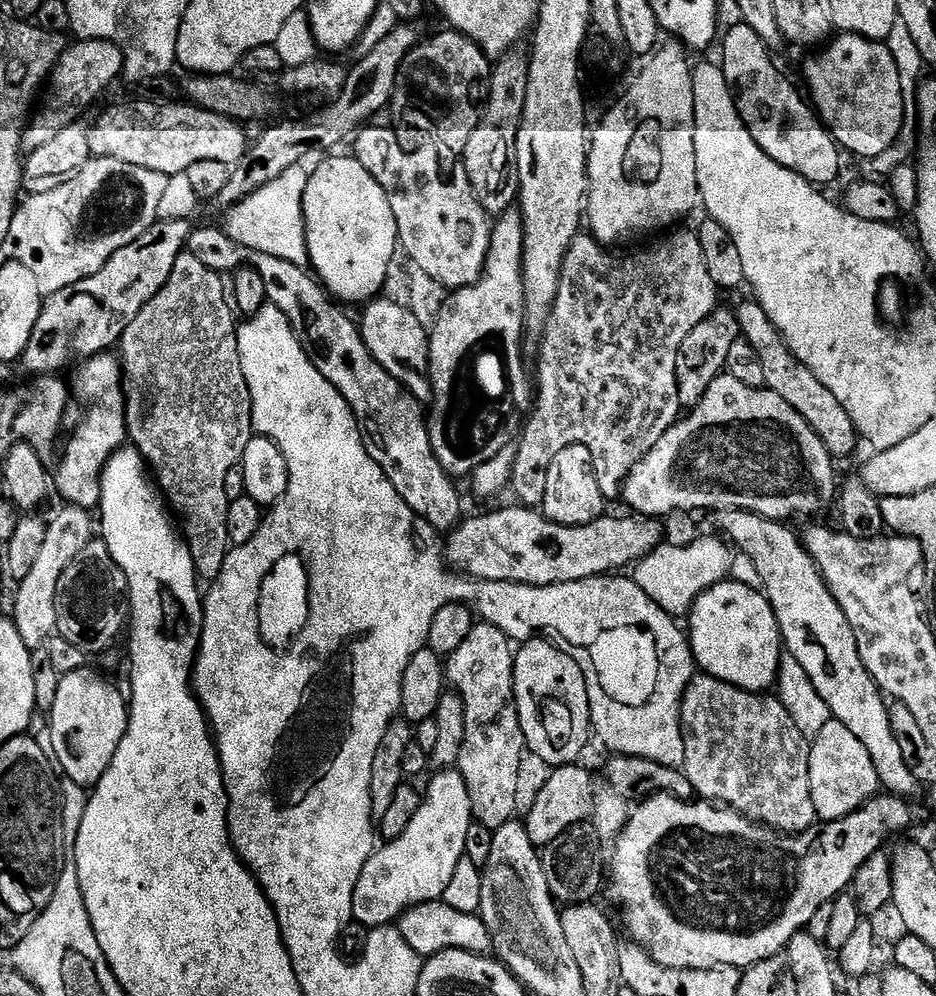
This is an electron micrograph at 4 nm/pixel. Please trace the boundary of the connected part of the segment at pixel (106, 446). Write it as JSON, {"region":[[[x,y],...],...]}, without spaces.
{"region":[[[111,351],[102,352],[99,356],[90,356],[76,372],[72,380],[72,388],[76,396],[88,409],[76,428],[76,433],[68,440],[64,448],[64,457],[60,460],[56,472],[54,468],[54,492],[61,496],[65,505],[96,510],[100,507],[100,479],[104,473],[106,462],[119,448],[126,444],[126,425],[124,423],[124,370],[120,367],[119,355]]]}

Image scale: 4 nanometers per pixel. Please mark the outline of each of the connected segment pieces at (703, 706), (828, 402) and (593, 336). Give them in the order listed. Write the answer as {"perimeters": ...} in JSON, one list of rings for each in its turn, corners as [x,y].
{"perimeters":[[[[707,674],[693,675],[680,703],[680,729],[684,735],[682,771],[697,797],[719,802],[775,832],[795,834],[817,823],[810,794],[810,744],[775,695],[747,692]]],[[[749,302],[741,308],[737,307],[735,313],[740,323],[741,337],[754,348],[757,361],[762,364],[766,387],[778,394],[778,398],[785,400],[795,412],[802,414],[810,430],[814,430],[814,434],[822,438],[822,446],[826,446],[833,458],[850,455],[856,448],[858,433],[850,414],[842,410],[842,402],[838,402],[838,398],[834,398],[834,394],[830,394],[830,390],[826,390],[826,386],[822,386],[822,382],[818,382],[818,378],[810,374],[807,366],[798,362],[787,342],[780,339],[779,330],[770,322],[766,310],[762,310],[760,304]]],[[[673,231],[673,232],[672,232],[672,233],[671,233],[671,234],[668,234],[668,235],[672,235],[672,234],[673,234],[673,236],[668,236],[668,237],[666,237],[666,238],[665,238],[665,240],[664,240],[664,241],[662,241],[662,242],[661,242],[661,244],[660,244],[660,245],[658,245],[658,246],[657,246],[657,248],[652,248],[652,249],[650,249],[650,250],[649,250],[649,252],[640,252],[640,253],[638,253],[638,254],[637,254],[637,256],[615,256],[615,254],[614,254],[614,253],[612,253],[612,252],[615,252],[615,251],[612,251],[612,250],[609,250],[609,249],[608,249],[608,248],[607,248],[607,247],[605,247],[605,245],[603,245],[603,244],[599,244],[599,242],[598,242],[598,241],[596,241],[596,240],[595,240],[595,238],[594,238],[594,237],[592,237],[592,236],[591,236],[591,235],[590,235],[590,234],[577,234],[577,236],[576,236],[576,237],[575,237],[575,238],[574,238],[574,242],[570,242],[570,246],[569,246],[569,247],[568,247],[568,249],[567,249],[567,250],[566,250],[566,254],[565,254],[565,255],[564,255],[564,261],[563,261],[563,262],[562,262],[562,270],[561,270],[561,271],[560,271],[560,281],[559,281],[559,282],[558,282],[558,294],[557,294],[557,295],[556,295],[556,301],[555,301],[555,302],[554,302],[554,306],[553,306],[553,307],[552,307],[552,316],[551,316],[551,318],[549,318],[549,320],[548,320],[548,324],[547,324],[547,326],[546,326],[546,327],[545,327],[545,328],[544,328],[544,335],[543,335],[543,336],[541,336],[541,337],[539,337],[539,340],[538,340],[538,344],[540,344],[540,365],[538,365],[538,366],[537,366],[537,368],[536,368],[536,372],[535,372],[535,368],[534,368],[534,403],[533,403],[533,404],[532,404],[532,405],[531,405],[531,408],[530,408],[530,411],[529,411],[529,412],[528,412],[528,413],[527,413],[527,416],[526,416],[526,419],[525,419],[525,420],[524,420],[524,421],[523,421],[523,424],[522,424],[522,427],[521,427],[521,428],[520,428],[520,429],[519,429],[519,432],[518,432],[518,439],[517,439],[517,440],[516,440],[516,441],[515,441],[515,444],[514,444],[514,447],[515,447],[515,449],[516,449],[516,457],[515,457],[515,458],[514,458],[514,466],[513,466],[513,467],[512,467],[512,478],[511,478],[511,481],[510,481],[510,492],[513,492],[513,494],[514,494],[514,495],[516,495],[516,496],[517,496],[517,498],[515,498],[515,499],[516,499],[516,500],[517,500],[517,501],[519,501],[519,503],[520,503],[520,504],[521,504],[521,505],[523,505],[523,506],[524,506],[524,507],[525,507],[525,508],[532,508],[532,509],[539,509],[539,508],[540,508],[540,507],[541,507],[541,505],[543,505],[543,503],[544,503],[544,487],[545,487],[545,486],[546,486],[546,474],[547,474],[547,473],[548,473],[548,467],[549,467],[549,466],[550,466],[550,462],[551,462],[551,461],[552,461],[552,459],[553,459],[553,458],[554,458],[554,454],[555,454],[555,453],[556,453],[556,452],[561,452],[561,451],[562,451],[562,450],[563,450],[563,449],[564,449],[564,448],[565,448],[565,447],[566,447],[566,446],[574,446],[574,445],[575,445],[575,444],[581,444],[581,445],[582,445],[582,446],[586,446],[586,447],[587,447],[587,448],[588,448],[588,449],[589,449],[589,450],[590,450],[590,454],[591,454],[591,455],[592,455],[592,469],[593,469],[593,470],[594,470],[594,471],[595,471],[595,472],[597,472],[597,473],[598,473],[598,475],[599,475],[599,478],[600,478],[600,489],[601,489],[601,490],[602,490],[602,494],[603,494],[603,495],[604,495],[604,499],[605,499],[605,501],[608,501],[608,502],[612,502],[612,500],[617,500],[617,501],[619,501],[619,500],[620,500],[620,499],[621,499],[621,496],[622,496],[622,485],[623,485],[623,482],[624,482],[624,479],[625,479],[625,478],[626,478],[626,477],[627,477],[627,476],[628,476],[628,475],[629,475],[629,474],[630,474],[630,470],[631,470],[631,469],[632,469],[632,468],[633,468],[633,467],[634,467],[634,466],[635,466],[635,464],[637,464],[637,463],[638,463],[638,462],[642,462],[642,458],[643,458],[643,457],[644,457],[644,456],[645,456],[645,455],[646,455],[646,454],[650,454],[650,450],[651,450],[651,449],[652,449],[652,448],[653,448],[653,446],[655,446],[655,445],[656,445],[656,443],[657,443],[657,442],[658,442],[658,438],[662,438],[662,434],[666,434],[666,430],[670,430],[670,429],[671,429],[671,428],[672,428],[672,425],[673,425],[673,424],[675,424],[675,423],[676,423],[676,421],[677,421],[677,420],[679,420],[679,419],[680,419],[680,417],[681,417],[681,415],[682,415],[682,409],[681,409],[681,406],[680,406],[680,399],[679,399],[679,398],[678,398],[678,374],[677,374],[677,373],[676,373],[676,367],[677,367],[677,366],[678,366],[678,350],[679,350],[679,349],[680,349],[680,347],[681,347],[681,346],[682,346],[682,342],[683,342],[683,341],[684,341],[684,340],[685,340],[685,339],[686,339],[686,334],[690,334],[690,330],[694,330],[694,326],[698,326],[698,322],[702,322],[702,321],[703,321],[703,320],[705,320],[705,318],[706,318],[706,317],[707,317],[707,316],[709,316],[709,314],[711,314],[711,313],[712,313],[712,312],[713,312],[713,311],[714,311],[714,309],[716,309],[716,308],[717,308],[717,307],[718,307],[718,300],[716,300],[716,295],[718,295],[718,289],[717,289],[717,286],[716,286],[716,283],[715,283],[715,282],[713,282],[713,280],[712,280],[712,279],[711,279],[711,278],[710,278],[710,270],[706,270],[706,257],[704,257],[704,255],[702,255],[702,242],[701,242],[701,241],[700,241],[700,238],[699,238],[699,235],[697,235],[697,233],[696,233],[696,232],[695,232],[695,231],[692,231],[692,232],[676,232],[676,233],[675,233],[675,232],[676,232],[676,231]]]]}

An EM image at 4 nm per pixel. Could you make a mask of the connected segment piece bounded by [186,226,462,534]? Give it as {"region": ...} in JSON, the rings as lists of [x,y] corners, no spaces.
{"region":[[[220,226],[193,227],[186,252],[198,258],[202,266],[221,274],[231,274],[248,265],[258,270],[266,286],[268,304],[290,322],[297,345],[308,355],[322,378],[326,378],[326,382],[330,382],[330,386],[334,386],[352,407],[370,458],[382,466],[394,490],[402,494],[406,506],[410,506],[423,523],[440,534],[452,532],[462,520],[460,496],[452,485],[455,484],[453,477],[434,454],[426,412],[420,409],[423,408],[421,401],[414,399],[389,372],[382,370],[374,354],[370,354],[357,321],[343,312],[345,309],[329,295],[319,279],[308,268],[294,266],[294,262],[286,262],[286,258],[251,252],[240,244],[239,239],[227,236]]]}

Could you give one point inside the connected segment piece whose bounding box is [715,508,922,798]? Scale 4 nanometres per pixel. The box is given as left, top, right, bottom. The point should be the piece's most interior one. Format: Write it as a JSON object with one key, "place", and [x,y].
{"place":[813,629]}

